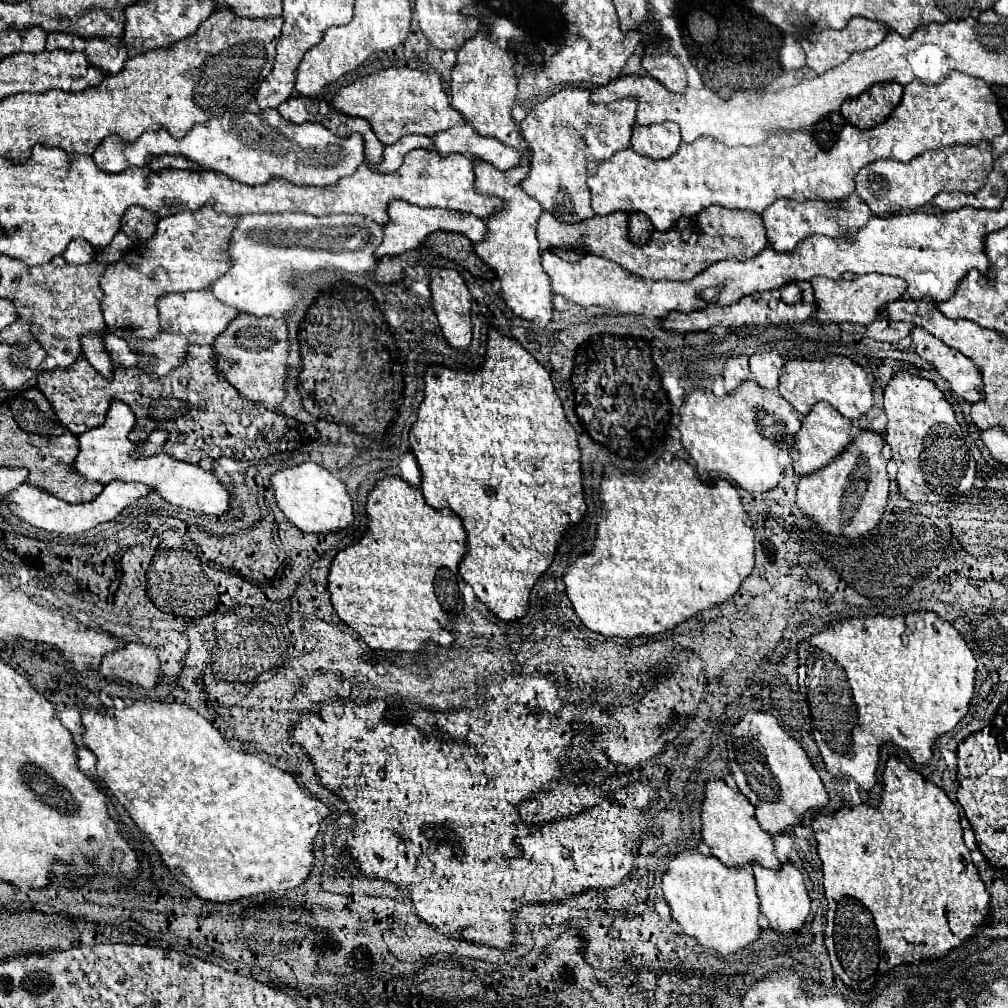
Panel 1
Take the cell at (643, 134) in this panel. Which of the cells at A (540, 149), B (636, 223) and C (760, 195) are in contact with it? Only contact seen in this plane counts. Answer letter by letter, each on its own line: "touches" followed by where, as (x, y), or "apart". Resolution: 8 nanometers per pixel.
A: touches (631, 134)
B: apart
C: touches (652, 158)

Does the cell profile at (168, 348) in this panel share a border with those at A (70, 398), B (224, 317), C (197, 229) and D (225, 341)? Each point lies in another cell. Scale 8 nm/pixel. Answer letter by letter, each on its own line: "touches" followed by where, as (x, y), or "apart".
A: touches (173, 367)
B: touches (177, 334)
C: touches (144, 337)
D: apart

